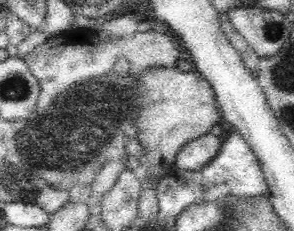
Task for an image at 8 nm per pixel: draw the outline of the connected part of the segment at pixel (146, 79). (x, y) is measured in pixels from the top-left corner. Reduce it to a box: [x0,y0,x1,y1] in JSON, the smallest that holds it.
[136,67,223,184]

